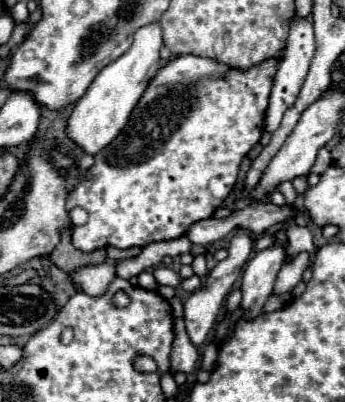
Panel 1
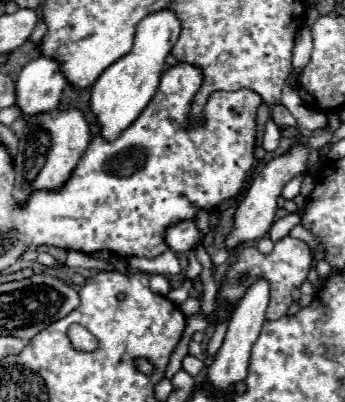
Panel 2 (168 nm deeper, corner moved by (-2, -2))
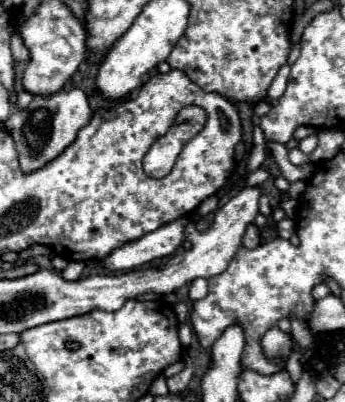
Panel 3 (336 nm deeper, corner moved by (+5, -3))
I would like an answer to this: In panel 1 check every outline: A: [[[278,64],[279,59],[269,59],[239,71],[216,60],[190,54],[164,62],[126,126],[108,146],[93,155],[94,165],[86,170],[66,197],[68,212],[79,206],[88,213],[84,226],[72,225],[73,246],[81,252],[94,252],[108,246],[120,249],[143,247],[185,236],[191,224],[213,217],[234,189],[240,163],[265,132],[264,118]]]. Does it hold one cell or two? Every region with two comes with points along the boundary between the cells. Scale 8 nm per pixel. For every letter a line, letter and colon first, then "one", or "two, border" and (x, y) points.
A: one

